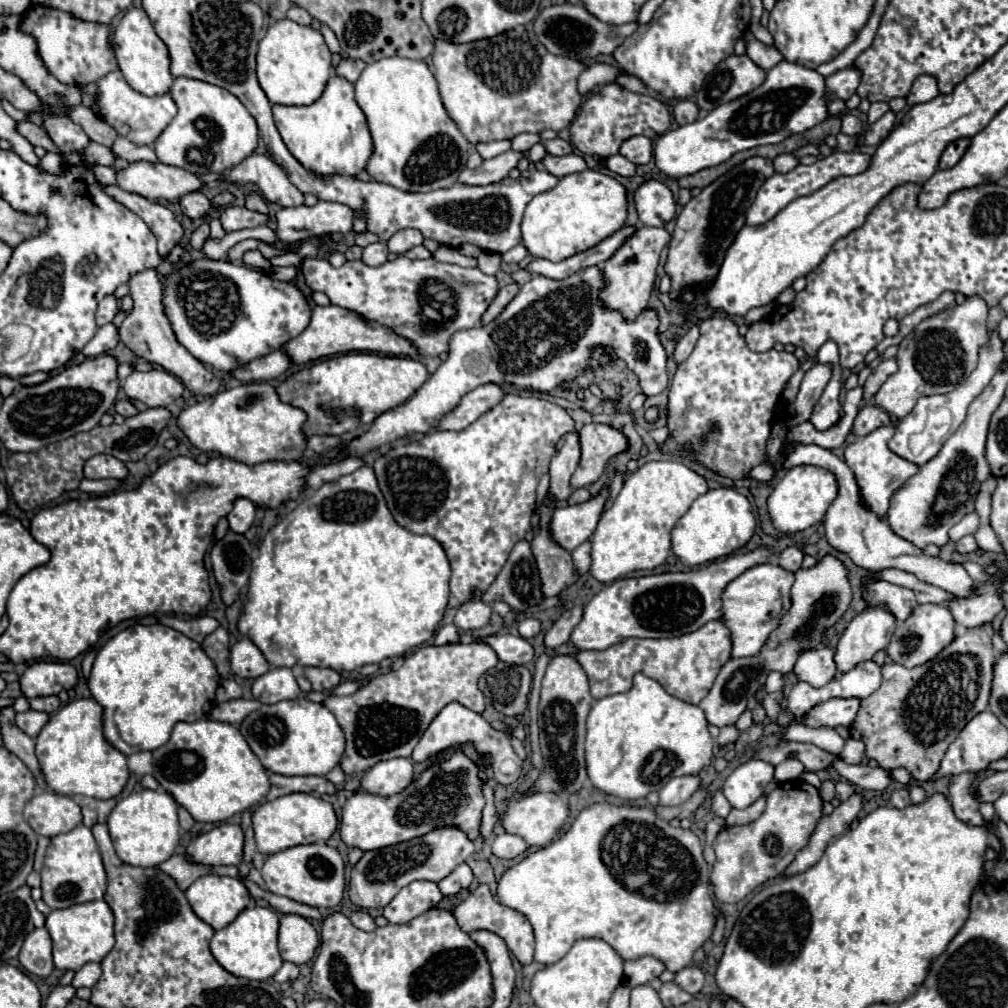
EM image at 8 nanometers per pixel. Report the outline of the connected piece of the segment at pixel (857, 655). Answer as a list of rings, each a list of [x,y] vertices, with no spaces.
[[[882,606],[860,612],[840,636],[834,662],[838,674],[850,672],[860,662],[872,660],[878,650],[884,650],[896,628],[896,618]]]

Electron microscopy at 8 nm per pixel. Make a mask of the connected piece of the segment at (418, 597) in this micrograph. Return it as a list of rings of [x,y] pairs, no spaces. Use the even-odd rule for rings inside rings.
[[[364,466],[334,482],[326,482],[318,490],[310,492],[310,496],[306,496],[286,518],[282,518],[270,530],[270,534],[264,538],[260,546],[260,556],[254,560],[254,568],[248,584],[248,602],[244,604],[238,630],[262,650],[262,654],[272,666],[286,666],[286,668],[318,666],[318,668],[334,668],[338,672],[350,672],[362,668],[364,664],[378,664],[384,658],[406,656],[416,648],[420,648],[424,642],[428,642],[434,636],[440,620],[444,618],[448,598],[450,598],[450,564],[446,560],[446,552],[442,544],[438,544],[438,540],[434,540],[432,536],[418,536],[402,528],[386,508],[386,500],[378,488],[374,470]]]

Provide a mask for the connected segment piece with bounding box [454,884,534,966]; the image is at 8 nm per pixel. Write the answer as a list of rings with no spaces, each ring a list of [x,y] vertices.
[[[480,884],[456,910],[454,910],[454,916],[458,920],[458,926],[462,928],[462,932],[472,932],[472,930],[488,930],[488,932],[494,932],[498,934],[506,946],[510,948],[510,952],[516,956],[516,960],[522,964],[522,966],[528,966],[532,964],[534,960],[534,934],[532,934],[532,926],[530,922],[516,910],[512,908],[506,908],[502,906],[494,896],[492,892],[488,890],[486,884]]]

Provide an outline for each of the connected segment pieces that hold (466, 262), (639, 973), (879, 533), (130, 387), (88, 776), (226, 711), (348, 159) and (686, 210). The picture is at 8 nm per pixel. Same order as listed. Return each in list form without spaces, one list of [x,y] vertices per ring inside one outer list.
[[[440,246],[434,254],[432,254],[436,260],[440,262],[452,262],[452,264],[458,264],[458,266],[476,266],[476,258],[466,258],[462,256],[458,250],[450,248],[450,246]]]
[[[642,956],[642,958],[636,958],[636,960],[628,960],[624,964],[624,978],[626,978],[626,984],[630,988],[634,988],[634,986],[640,986],[640,984],[652,982],[664,970],[666,970],[666,966],[658,958]]]
[[[794,442],[794,444],[786,444],[780,452],[784,454],[784,462],[782,462],[784,470],[790,470],[790,468],[802,466],[802,464],[812,464],[812,466],[822,466],[822,468],[830,470],[838,478],[838,490],[840,492],[838,492],[838,498],[832,502],[832,506],[826,512],[824,528],[826,528],[828,542],[838,552],[846,552],[852,558],[854,564],[858,564],[860,568],[864,568],[868,572],[898,568],[898,570],[904,570],[908,574],[918,576],[918,580],[922,580],[922,582],[944,588],[946,592],[950,592],[954,596],[972,596],[974,594],[974,584],[976,582],[972,580],[972,576],[966,572],[966,568],[962,564],[944,562],[936,556],[926,556],[924,550],[920,550],[914,544],[910,544],[908,540],[902,540],[900,536],[896,536],[890,530],[890,526],[878,514],[870,512],[868,504],[862,500],[862,494],[860,494],[860,488],[856,484],[854,472],[832,450],[820,448],[816,444]]]
[[[154,368],[150,372],[132,372],[124,380],[122,390],[128,398],[140,400],[148,408],[156,408],[168,406],[170,402],[180,398],[184,386],[174,374],[166,372],[164,368]]]
[[[80,698],[56,712],[36,738],[36,756],[50,790],[62,796],[90,796],[114,798],[118,796],[128,778],[128,758],[116,750],[102,732],[104,708],[94,698]]]
[[[230,700],[214,705],[208,714],[208,718],[220,722],[228,722],[228,724],[240,724],[250,712],[254,712],[254,708],[260,708],[258,700]]]
[[[334,74],[322,96],[310,106],[275,104],[272,113],[276,128],[290,154],[314,174],[320,176],[352,176],[356,178],[368,164],[374,144],[366,124],[366,116],[354,100],[354,84]]]
[[[748,158],[742,164],[734,166],[726,176],[720,176],[710,186],[706,186],[696,198],[692,198],[680,212],[676,220],[676,228],[672,232],[670,248],[668,248],[668,260],[666,260],[666,274],[672,278],[672,298],[678,296],[682,286],[690,284],[708,284],[722,260],[724,250],[732,244],[736,232],[744,226],[746,210],[754,202],[754,196],[758,188],[774,174],[772,160],[766,158]]]

